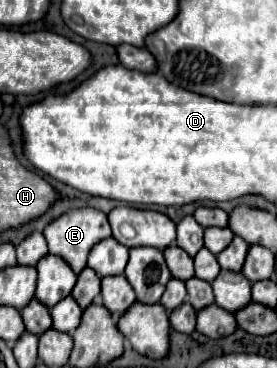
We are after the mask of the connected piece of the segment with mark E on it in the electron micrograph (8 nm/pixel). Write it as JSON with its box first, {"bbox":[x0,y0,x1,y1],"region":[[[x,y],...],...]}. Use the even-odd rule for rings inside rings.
{"bbox":[45,209,111,275],"region":[[[73,209],[67,211],[65,215],[61,215],[59,219],[55,219],[51,225],[45,227],[45,239],[49,243],[49,253],[61,257],[65,263],[69,263],[69,267],[75,271],[75,275],[79,275],[85,267],[87,267],[87,255],[89,251],[103,239],[111,237],[111,227],[107,221],[107,215],[97,211],[97,209]]]}

